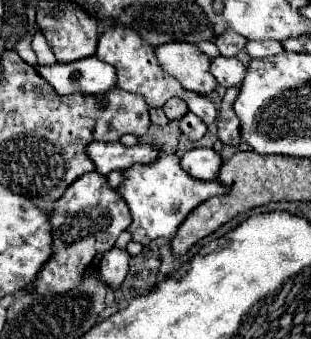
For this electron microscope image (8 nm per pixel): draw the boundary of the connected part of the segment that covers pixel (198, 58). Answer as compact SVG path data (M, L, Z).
M169 42L155 48L161 68L173 76L181 86L191 92L207 94L215 90L217 82L209 72L209 58L197 52L195 44L189 42Z

